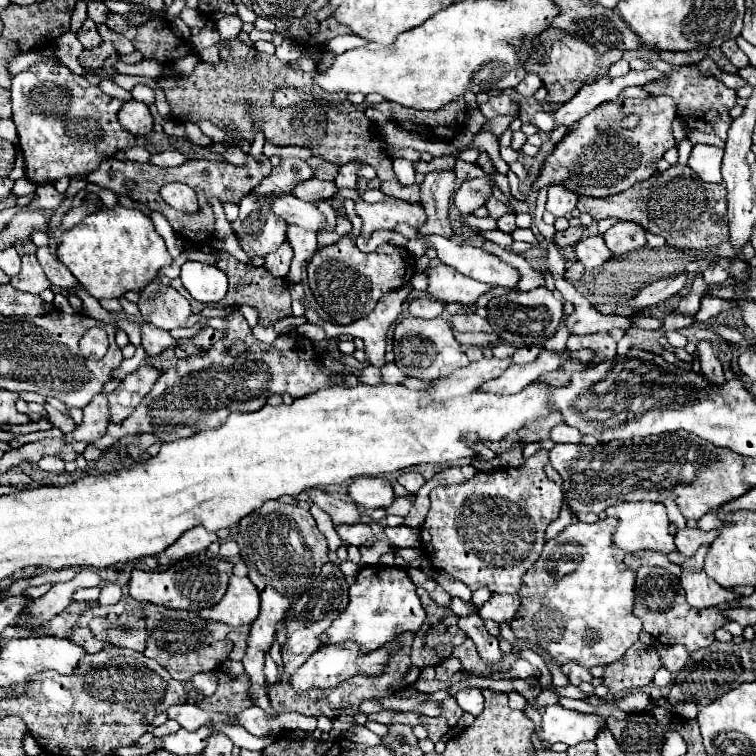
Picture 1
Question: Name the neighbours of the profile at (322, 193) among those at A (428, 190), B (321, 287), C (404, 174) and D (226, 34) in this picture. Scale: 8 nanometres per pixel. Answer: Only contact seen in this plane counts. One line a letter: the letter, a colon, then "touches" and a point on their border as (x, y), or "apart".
A: apart
B: apart
C: apart
D: apart

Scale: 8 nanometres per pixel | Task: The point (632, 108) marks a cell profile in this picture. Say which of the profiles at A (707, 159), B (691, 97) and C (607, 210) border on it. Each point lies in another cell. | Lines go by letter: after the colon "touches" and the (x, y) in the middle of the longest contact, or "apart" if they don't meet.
A: apart
B: touches (671, 99)
C: touches (617, 192)

